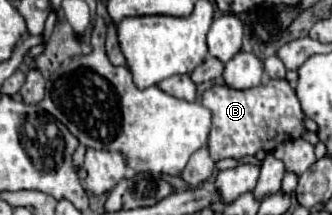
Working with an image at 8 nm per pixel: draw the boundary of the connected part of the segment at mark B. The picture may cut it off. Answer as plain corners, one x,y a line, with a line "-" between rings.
268,79
266,85
258,85
258,87
252,87
252,89
244,89
244,91
238,91
238,89
232,89
224,83
216,83
212,89
204,91
202,93
202,105
210,109
212,113
212,127
210,127
210,137
208,137
208,149
210,149
210,155
214,161
220,161
220,159
240,159
240,157
246,157
246,155
256,155
256,151
274,151
282,141
288,141
288,139
300,139
304,133
306,133
306,127
304,127
304,113
300,111
300,101
296,97
296,91
294,87
290,85
288,79

